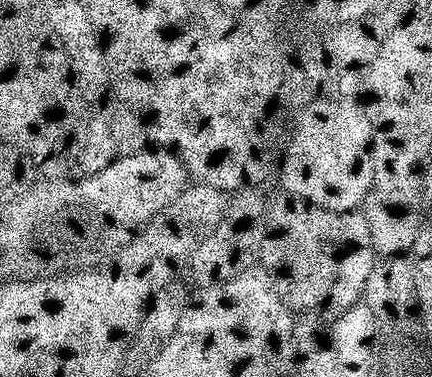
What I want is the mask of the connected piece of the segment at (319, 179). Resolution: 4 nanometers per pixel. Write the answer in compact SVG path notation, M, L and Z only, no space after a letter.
M330 96L302 105L296 112L298 114L293 126L291 128L290 125L289 128L289 140L287 142L286 139L280 155L277 178L279 174L282 191L295 199L319 205L323 209L354 211L362 205L372 184L372 127L369 126L369 118L365 115L362 103L353 96Z

